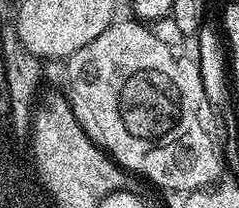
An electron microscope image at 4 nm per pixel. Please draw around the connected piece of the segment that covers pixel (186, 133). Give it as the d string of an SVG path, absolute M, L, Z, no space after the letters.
M115 20L111 22L108 28L104 28L104 32L100 32L100 36L96 36L96 40L92 40L88 44L84 44L84 48L80 48L74 54L71 54L69 58L65 59L64 66L66 66L66 84L64 84L64 91L67 100L71 104L72 112L75 113L76 120L79 121L80 128L89 136L91 141L99 147L99 149L105 151L109 154L125 171L129 172L131 175L137 176L139 174L142 178L147 178L154 186L159 186L162 190L182 190L181 192L189 192L191 190L204 190L207 189L219 181L223 177L222 174L222 146L218 142L214 142L218 138L218 122L214 119L214 112L216 112L215 107L210 104L208 96L204 92L204 82L201 80L201 72L198 67L197 61L193 57L190 58L177 58L174 55L174 50L165 42L162 38L157 38L152 31L149 30L149 25L143 24L141 21L133 20L134 22L121 22L121 20Z

